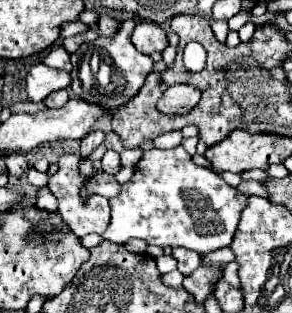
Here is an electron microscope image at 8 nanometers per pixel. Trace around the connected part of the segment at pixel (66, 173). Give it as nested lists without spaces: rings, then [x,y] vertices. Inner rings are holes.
[[[66,153],[58,159],[58,171],[50,177],[48,181],[48,187],[52,191],[52,195],[58,199],[58,205],[60,205],[60,215],[64,219],[64,223],[68,223],[70,231],[78,237],[84,237],[88,233],[98,233],[102,235],[110,223],[110,207],[108,207],[108,199],[104,197],[98,197],[98,195],[92,195],[90,199],[82,201],[80,197],[80,187],[84,185],[84,179],[80,177],[78,173],[78,161],[80,161],[80,155],[72,155],[72,153]]]

